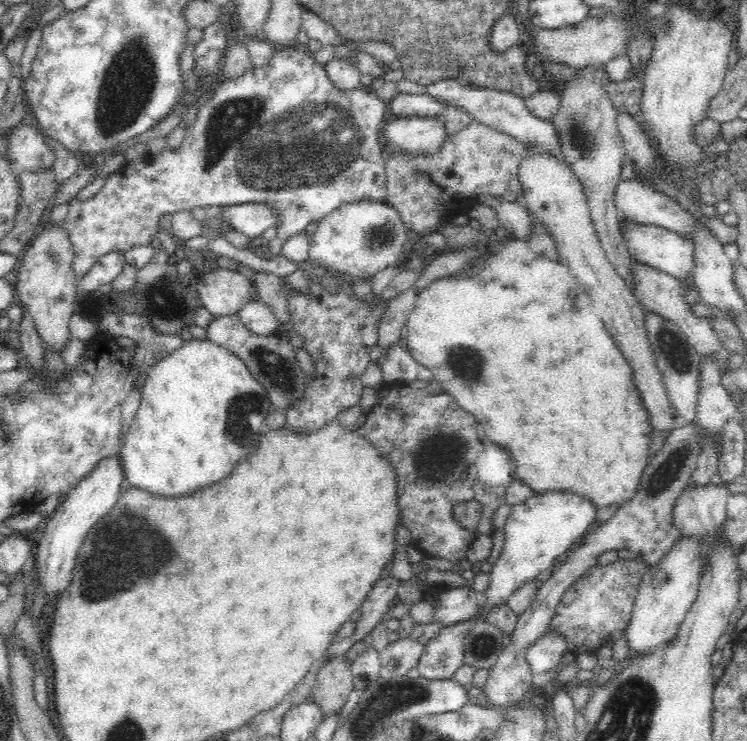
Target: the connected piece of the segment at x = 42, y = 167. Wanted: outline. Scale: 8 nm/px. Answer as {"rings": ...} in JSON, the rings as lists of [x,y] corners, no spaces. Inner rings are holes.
{"rings":[[[20,123],[8,135],[8,160],[18,171],[52,171],[56,155],[40,131]]]}

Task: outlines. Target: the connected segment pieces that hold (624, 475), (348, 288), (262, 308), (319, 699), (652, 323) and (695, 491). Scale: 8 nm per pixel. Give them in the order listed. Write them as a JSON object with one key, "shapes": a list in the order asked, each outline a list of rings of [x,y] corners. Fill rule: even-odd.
{"shapes":[[[[522,239],[508,241],[505,245],[506,252],[500,250],[492,254],[482,264],[472,266],[466,274],[460,274],[458,278],[438,278],[420,291],[418,304],[409,314],[406,350],[416,362],[433,372],[433,378],[440,382],[442,392],[454,396],[462,410],[474,414],[492,442],[506,448],[516,463],[516,478],[526,483],[533,495],[548,494],[548,491],[571,491],[572,494],[583,496],[594,503],[597,510],[613,505],[620,508],[634,498],[645,466],[652,460],[649,449],[654,429],[649,424],[649,413],[646,412],[641,394],[633,381],[632,367],[612,335],[604,328],[590,296],[572,278],[567,266],[532,253],[527,242]]],[[[342,280],[342,290],[336,296],[322,292],[320,298],[289,292],[288,310],[294,328],[305,340],[305,350],[312,356],[316,367],[316,377],[305,379],[305,393],[297,403],[285,412],[287,425],[293,431],[317,431],[332,422],[339,412],[356,406],[364,387],[360,376],[370,362],[370,348],[377,344],[380,318],[386,312],[386,302],[378,304],[374,310],[360,300],[352,300],[352,284]]],[[[251,301],[244,304],[237,312],[238,319],[252,334],[266,338],[268,335],[278,333],[276,317],[272,309],[261,301]]],[[[340,654],[339,657],[331,657],[316,673],[310,698],[320,705],[325,716],[342,709],[352,692],[354,686],[350,666],[346,655]]],[[[647,311],[645,314],[645,327],[647,339],[652,353],[655,354],[656,366],[659,367],[660,377],[663,378],[663,387],[675,407],[677,416],[681,422],[693,422],[697,409],[700,392],[701,358],[696,349],[688,342],[680,327],[671,320],[664,319],[660,315]]],[[[690,482],[673,506],[674,523],[681,535],[699,536],[700,540],[707,540],[708,544],[713,544],[718,538],[718,529],[725,522],[729,496],[727,488],[722,485],[705,484],[704,487],[699,487],[699,484]]]]}

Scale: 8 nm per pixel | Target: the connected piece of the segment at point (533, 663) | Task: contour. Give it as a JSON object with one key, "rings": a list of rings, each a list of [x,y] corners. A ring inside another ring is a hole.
{"rings":[[[549,630],[527,650],[527,661],[532,674],[555,671],[562,654],[569,650],[568,645],[564,636]]]}

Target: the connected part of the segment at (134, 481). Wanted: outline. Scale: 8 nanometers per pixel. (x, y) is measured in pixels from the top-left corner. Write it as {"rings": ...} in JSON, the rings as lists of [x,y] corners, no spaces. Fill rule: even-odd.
{"rings":[[[208,339],[184,341],[179,349],[153,363],[140,392],[139,409],[118,453],[128,484],[152,495],[186,495],[226,478],[245,457],[244,454],[248,454],[248,450],[252,452],[252,446],[257,446],[265,416],[272,409],[264,387],[252,377],[240,358]]]}

